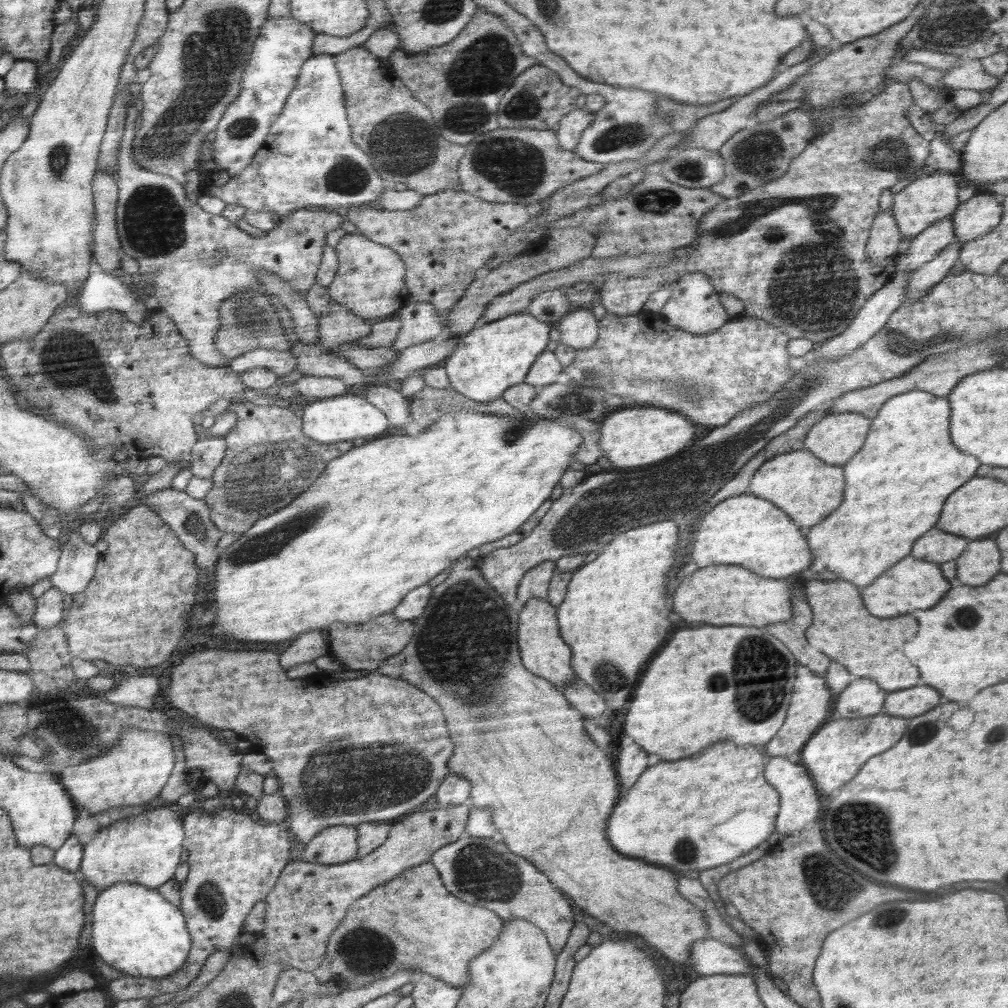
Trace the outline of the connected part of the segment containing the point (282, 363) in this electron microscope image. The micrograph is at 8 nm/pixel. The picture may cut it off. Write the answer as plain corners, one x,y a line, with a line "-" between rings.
257,348
245,352
229,361
228,364
237,374
258,367
274,372
278,377
294,372
296,357
288,351

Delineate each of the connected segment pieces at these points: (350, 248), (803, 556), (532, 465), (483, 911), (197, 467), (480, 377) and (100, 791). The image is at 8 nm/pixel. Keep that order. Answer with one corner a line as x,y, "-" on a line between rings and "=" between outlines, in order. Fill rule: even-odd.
357,232
346,233
334,249
339,257
339,268
335,280
327,286
331,300
350,308
352,312
358,313
367,321
390,318
407,306
412,294
405,283
405,262
392,248
378,244
376,241
368,240
368,237
=
742,493
719,502
699,522
689,554
690,570
718,564
738,564
760,576
784,579
801,573
813,561
807,543
809,530
802,530
773,502
=
462,411
442,414
434,425
430,425
426,431
414,438
406,432
395,431
396,436
380,438
364,446
352,448
352,452
346,452
344,456
340,456
340,460
332,460
332,468
328,468
328,472
324,472
324,476
316,480
316,488
312,488
312,492
304,491
279,512
258,520
250,531
242,533
238,540
222,550
222,556
215,568
214,591
208,593
208,598
211,597
209,603
214,612
211,635
214,638
223,636
226,640
239,640
244,643
254,642
259,646
284,644
284,642
295,642
300,635
311,628
330,627
331,624
340,622
359,625
370,622
384,613
392,613
406,598
408,592
422,587
468,551
519,531
520,526
546,502
556,482
560,482
564,470
575,460
575,455
583,442
583,436
575,428
558,421
533,416
528,412
526,415
512,417
=
425,862
368,892
363,899
356,900
331,936
324,963
313,973
321,983
330,979
349,980
351,988
357,988
357,984
360,987
368,986
404,969
413,968
418,975
429,974
439,977
446,984
460,987
470,982
471,960
494,947
503,934
504,927
506,921
490,909
467,904
448,893
435,864
=
210,436
201,438
192,451
191,467
193,476
211,478
227,451
227,441
224,437
=
525,311
476,327
461,337
450,359
446,360
444,368
450,387
478,402
499,399
508,388
527,378
528,371
548,344
548,334
548,322
=
129,728
117,744
103,754
57,771
57,775
71,792
76,808
86,808
91,814
120,806
144,805
144,802
154,801
172,774
172,752
172,742
166,732

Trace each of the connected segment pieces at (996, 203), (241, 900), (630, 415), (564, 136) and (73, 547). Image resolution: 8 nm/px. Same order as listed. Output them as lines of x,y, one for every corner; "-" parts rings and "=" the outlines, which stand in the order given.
980,192
971,200
959,203
951,216
955,242
970,242
990,232
1000,222
1002,199
1001,195
995,193
=
194,807
188,811
185,811
183,818
184,828
188,828
188,844
184,844
184,848
188,849
190,853
187,860
189,864
189,874
186,881
180,886
180,899
182,899
180,910
182,910
183,916
187,921
187,927
190,929
190,957
187,959
185,965
182,966
183,970
179,971
179,974
174,973
173,975
162,978
124,975
119,979
111,980
108,984
108,996
113,998
113,1002
135,998
155,997
160,996
160,994
168,994
168,992
179,992
179,990
186,988
199,975
201,968
204,966
204,963
211,958
211,955
214,955
219,951
231,951
234,946
240,945
239,939
242,934
243,924
247,919
247,916
254,910
257,903
267,899
268,894
271,894
271,892
275,889
276,884
279,882
280,876
283,874
283,868
286,867
290,861
292,841
290,840
290,832
287,830
288,823
286,821
280,823
265,822
264,824
258,824
258,822
254,822
254,820
250,818
250,812
246,810
238,810
237,812
232,812
232,810
222,810
222,812
214,814
214,816
204,816
204,814
200,814
200,812
194,812
=
626,408
608,414
600,428
598,446
604,453
604,461
586,465
583,469
587,476
602,473
607,468
636,468
648,466
665,460
672,454
679,455
682,448
694,438
696,428
688,416
662,410
662,408
=
576,109
567,115
554,130
559,139
561,149
574,151
583,136
583,132
595,122
595,115
584,109
=
79,529
74,530
74,532
70,534
68,542
64,543
63,555
60,556
58,570
56,570
54,575
49,576
52,586
61,590
61,592
67,592
71,595
86,590
94,576
101,555
94,545
82,540

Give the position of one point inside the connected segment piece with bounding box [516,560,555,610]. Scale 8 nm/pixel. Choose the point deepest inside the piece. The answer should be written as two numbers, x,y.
534,585

